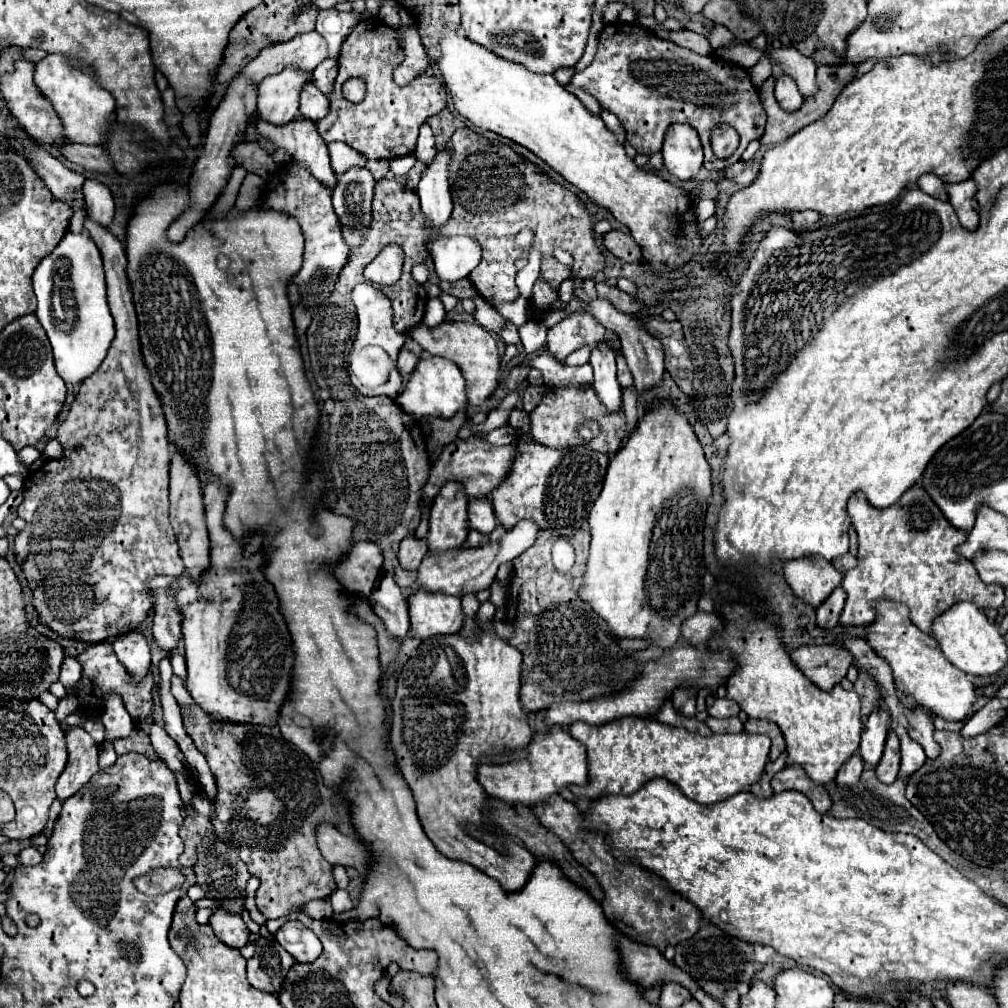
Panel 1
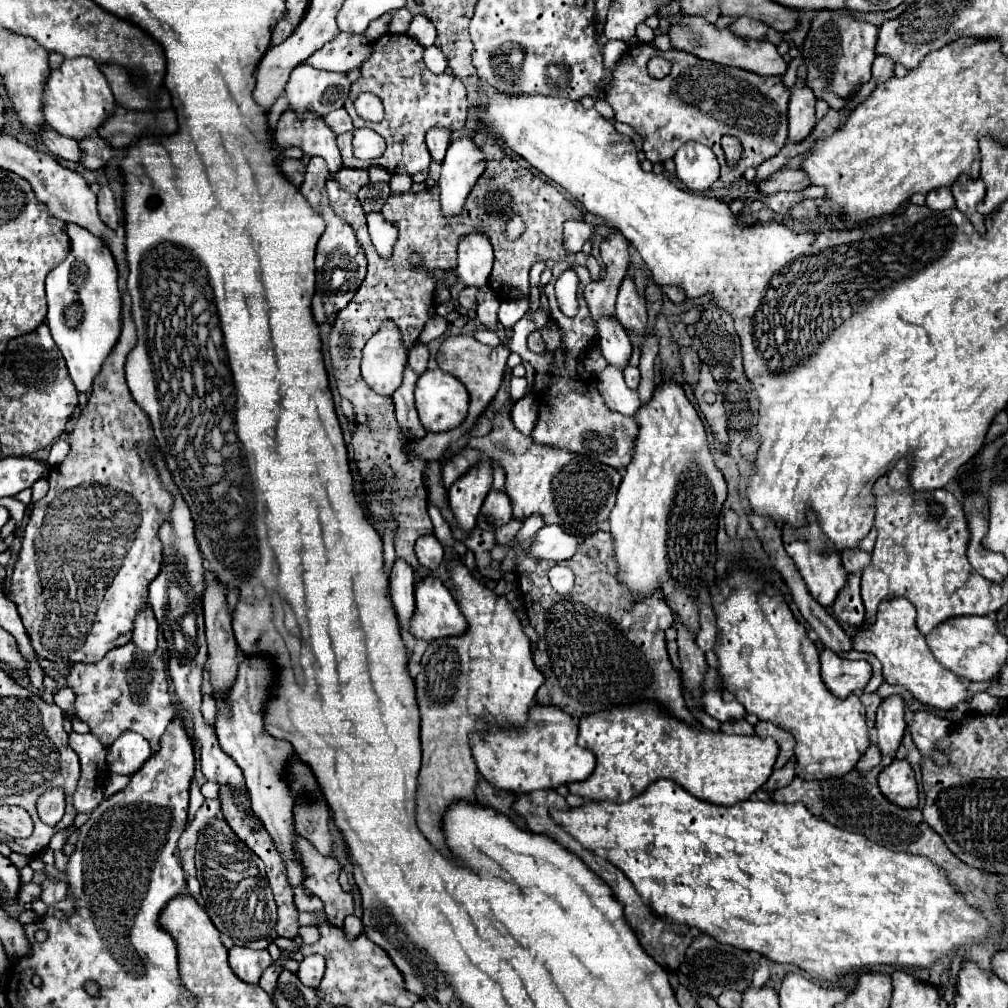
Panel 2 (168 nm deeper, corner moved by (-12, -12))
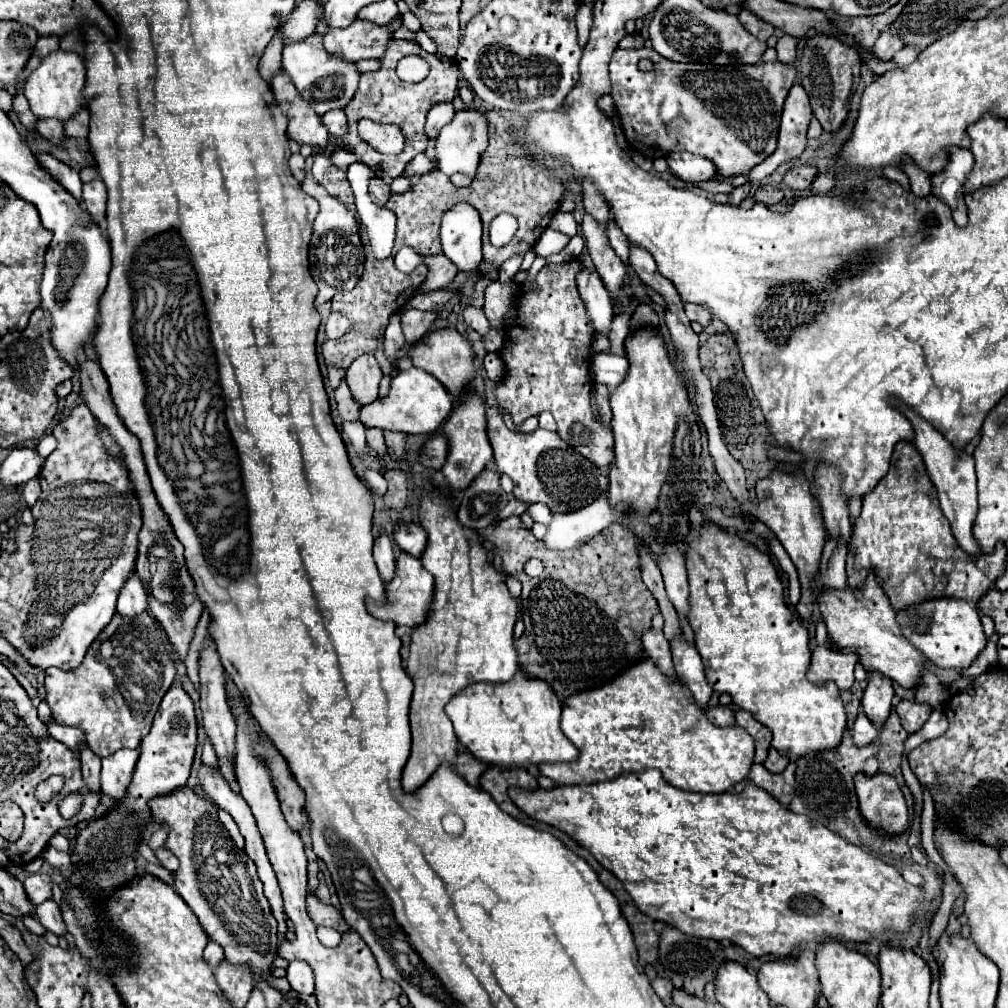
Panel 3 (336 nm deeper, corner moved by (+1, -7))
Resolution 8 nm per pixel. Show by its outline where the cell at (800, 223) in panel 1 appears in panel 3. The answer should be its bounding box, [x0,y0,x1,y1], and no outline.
[755,185,783,205]

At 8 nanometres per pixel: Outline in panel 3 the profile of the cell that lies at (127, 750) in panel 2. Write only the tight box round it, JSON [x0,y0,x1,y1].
[101,749,139,801]

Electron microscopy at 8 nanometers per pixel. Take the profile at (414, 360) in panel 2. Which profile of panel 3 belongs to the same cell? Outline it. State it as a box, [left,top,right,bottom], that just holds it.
[401,309,438,343]

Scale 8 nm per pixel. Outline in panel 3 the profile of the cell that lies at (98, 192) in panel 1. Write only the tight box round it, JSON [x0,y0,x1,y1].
[83,181,107,223]

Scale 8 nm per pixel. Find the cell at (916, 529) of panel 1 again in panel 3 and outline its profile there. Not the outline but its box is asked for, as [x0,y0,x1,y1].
[847,441,1005,609]

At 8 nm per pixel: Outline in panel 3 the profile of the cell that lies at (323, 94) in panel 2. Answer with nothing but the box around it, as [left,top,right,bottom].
[283,33,359,115]

